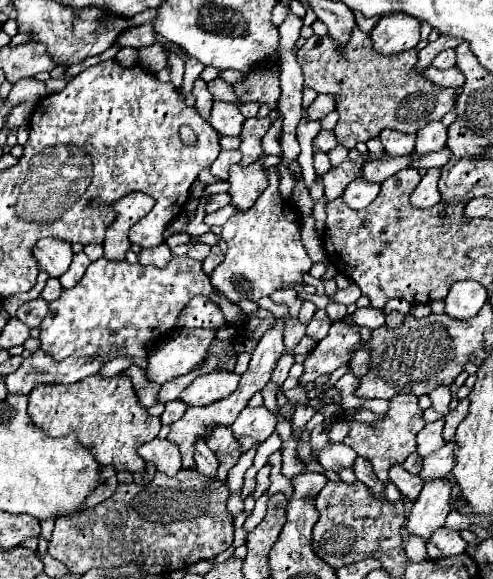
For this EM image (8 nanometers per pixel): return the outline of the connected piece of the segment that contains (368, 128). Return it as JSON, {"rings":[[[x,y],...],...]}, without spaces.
{"rings":[[[358,25],[350,31],[350,39],[344,51],[338,49],[338,43],[330,35],[312,35],[304,47],[298,51],[298,63],[304,71],[304,85],[312,87],[318,93],[334,93],[338,97],[338,113],[340,123],[334,127],[338,143],[346,149],[354,149],[356,143],[368,141],[380,135],[382,129],[396,129],[402,133],[416,133],[424,125],[432,121],[440,121],[448,111],[454,109],[456,91],[448,87],[432,85],[428,79],[420,77],[420,73],[412,73],[412,65],[416,63],[416,49],[400,51],[396,55],[380,55],[370,41],[370,35],[358,29]]]}

